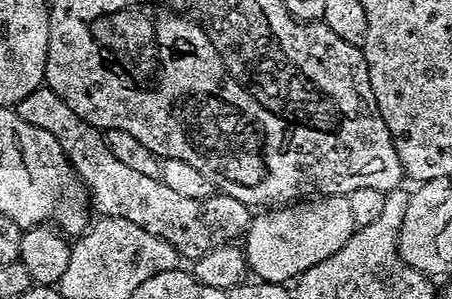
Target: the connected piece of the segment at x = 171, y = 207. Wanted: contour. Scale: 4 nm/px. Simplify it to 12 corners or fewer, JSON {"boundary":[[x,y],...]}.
{"boundary":[[43,84],[20,120],[56,136],[99,215],[140,224],[183,259],[241,239],[251,207],[172,192],[108,152]]}

